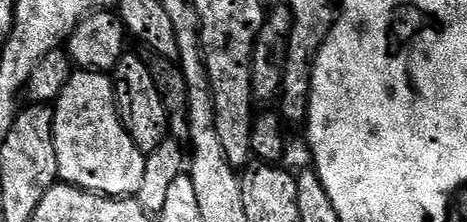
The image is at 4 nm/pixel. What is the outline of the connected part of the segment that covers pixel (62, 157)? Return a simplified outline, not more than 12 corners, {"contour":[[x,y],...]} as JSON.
{"contour":[[77,70],[54,100],[58,179],[135,197],[146,155],[113,80]]}

